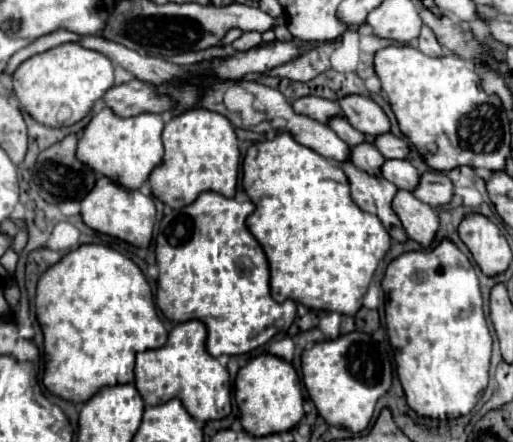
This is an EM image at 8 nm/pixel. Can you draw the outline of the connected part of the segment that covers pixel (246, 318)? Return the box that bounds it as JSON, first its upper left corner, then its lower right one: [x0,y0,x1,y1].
[157,192,283,356]

